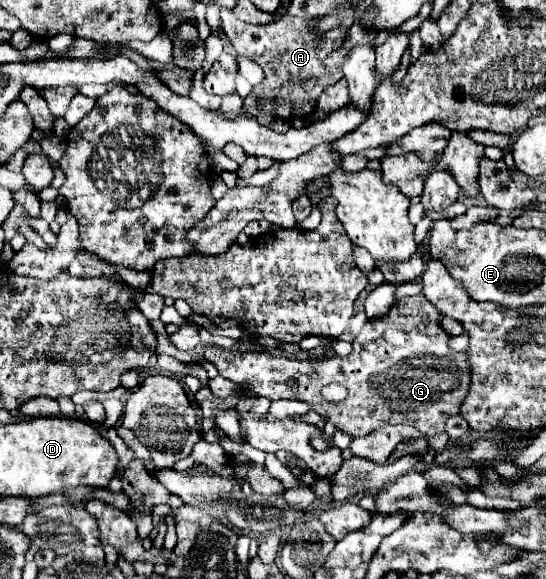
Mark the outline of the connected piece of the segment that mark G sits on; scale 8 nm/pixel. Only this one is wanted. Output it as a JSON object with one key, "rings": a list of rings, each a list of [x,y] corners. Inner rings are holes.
{"rings":[[[423,294],[401,298],[397,300],[385,316],[371,318],[363,326],[359,336],[353,342],[353,352],[347,358],[325,358],[323,362],[309,362],[309,360],[293,360],[287,356],[273,356],[269,352],[245,352],[245,354],[223,354],[219,348],[209,346],[205,352],[205,358],[213,362],[219,370],[219,374],[237,386],[243,388],[245,394],[257,394],[267,396],[271,400],[279,398],[297,398],[303,402],[315,402],[317,390],[321,390],[329,382],[343,384],[349,394],[341,402],[327,402],[323,400],[322,393],[317,396],[317,404],[311,404],[311,410],[321,414],[325,420],[333,422],[337,430],[351,438],[369,436],[373,430],[381,426],[393,426],[393,424],[409,424],[417,428],[425,436],[441,434],[445,432],[445,420],[449,416],[459,414],[461,400],[465,400],[465,392],[469,392],[469,356],[467,352],[455,352],[449,348],[449,334],[441,328],[439,320],[441,312],[429,304]],[[289,378],[297,380],[297,388],[289,388],[285,382]]]}

